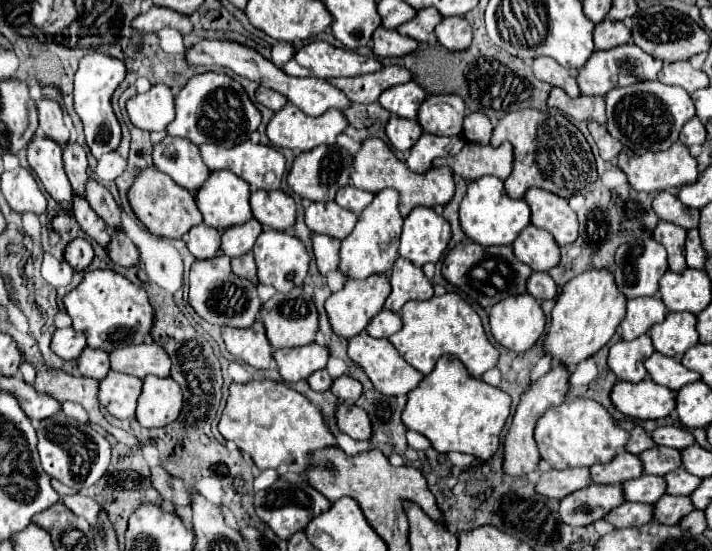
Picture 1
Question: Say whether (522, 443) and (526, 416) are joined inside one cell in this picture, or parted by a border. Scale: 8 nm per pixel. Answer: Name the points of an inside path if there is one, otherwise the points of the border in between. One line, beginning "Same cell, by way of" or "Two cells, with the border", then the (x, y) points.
Same cell, by way of (520, 442)

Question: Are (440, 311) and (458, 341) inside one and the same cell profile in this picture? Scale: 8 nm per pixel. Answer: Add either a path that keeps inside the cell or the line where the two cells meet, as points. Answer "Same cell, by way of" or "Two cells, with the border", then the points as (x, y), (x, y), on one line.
Same cell, by way of (453, 341)

